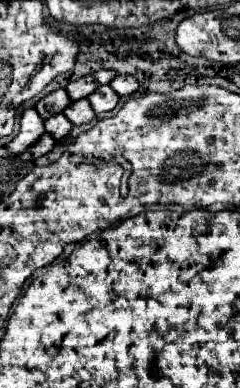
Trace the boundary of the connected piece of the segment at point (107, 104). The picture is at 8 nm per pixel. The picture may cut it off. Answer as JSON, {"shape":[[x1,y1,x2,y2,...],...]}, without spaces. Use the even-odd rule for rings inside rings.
{"shape":[[109,85,99,87,99,89,97,89,95,93,91,93,91,97,87,97,87,99,89,99,89,103,91,103,91,107,93,107,95,113,107,113,107,111,115,109,117,103,119,103,119,95,117,95]]}

